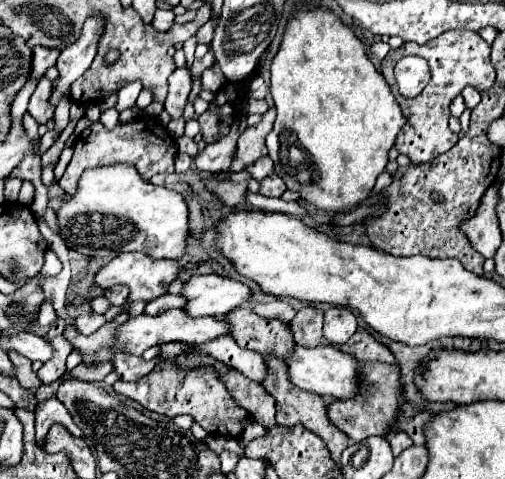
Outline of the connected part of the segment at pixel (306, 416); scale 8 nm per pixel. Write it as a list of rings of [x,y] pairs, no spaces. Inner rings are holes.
[[[270,354],[264,358],[266,366],[268,366],[268,376],[262,380],[262,386],[274,396],[276,400],[276,422],[282,424],[282,426],[292,426],[292,424],[304,424],[308,430],[316,432],[328,446],[328,450],[332,452],[332,460],[340,460],[340,452],[348,446],[348,436],[344,432],[340,432],[330,420],[328,420],[328,414],[324,412],[326,404],[324,404],[324,398],[320,398],[318,394],[312,394],[312,392],[304,392],[300,388],[296,388],[290,380],[288,380],[288,374],[286,374],[286,368],[284,368],[284,360],[278,358],[276,354]]]

